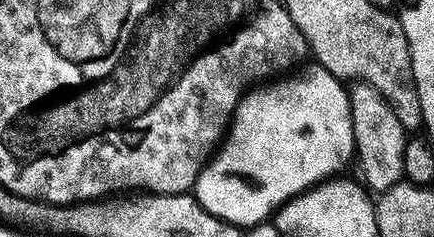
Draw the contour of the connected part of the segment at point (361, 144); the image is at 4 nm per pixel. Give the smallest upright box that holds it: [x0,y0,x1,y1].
[349,82,409,194]

